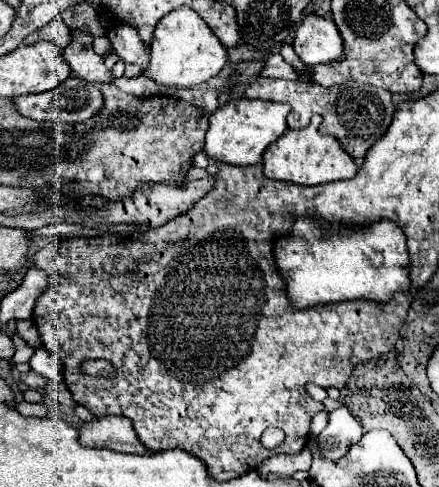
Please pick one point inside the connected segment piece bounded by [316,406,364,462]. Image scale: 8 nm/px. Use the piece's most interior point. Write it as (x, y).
(343, 430)

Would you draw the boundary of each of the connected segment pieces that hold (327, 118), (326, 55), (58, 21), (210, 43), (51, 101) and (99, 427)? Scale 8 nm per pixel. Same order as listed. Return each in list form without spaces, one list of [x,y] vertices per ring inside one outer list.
[[[258,78],[244,90],[246,98],[262,98],[262,100],[274,100],[274,102],[286,102],[292,106],[288,114],[288,128],[304,128],[308,126],[312,114],[322,114],[322,130],[326,134],[338,136],[342,142],[342,148],[352,158],[362,158],[368,148],[372,148],[374,142],[378,142],[394,114],[392,94],[388,90],[366,90],[358,82],[348,84],[336,84],[330,88],[324,88],[320,84],[308,84],[308,82],[292,82],[292,80],[274,80],[274,78]]]
[[[308,14],[300,22],[294,38],[294,50],[308,66],[342,58],[342,38],[332,20]]]
[[[54,18],[52,22],[48,22],[46,26],[42,26],[40,30],[32,32],[30,36],[26,36],[22,40],[22,44],[36,44],[40,40],[48,40],[48,42],[54,42],[60,50],[70,42],[70,32],[68,32],[68,26],[64,24],[62,18]]]
[[[186,6],[170,12],[158,22],[148,52],[150,52],[150,62],[148,68],[142,70],[142,74],[154,80],[156,84],[180,86],[180,88],[194,88],[210,80],[224,68],[228,60],[226,48],[210,30],[210,26],[206,26],[204,20]]]
[[[68,78],[60,86],[40,92],[40,94],[28,94],[12,100],[16,104],[16,110],[32,120],[54,120],[54,122],[84,122],[92,118],[100,106],[102,106],[102,94],[96,84],[92,82],[80,82],[78,78]]]
[[[104,416],[86,422],[80,428],[80,444],[92,448],[110,448],[126,454],[150,454],[138,440],[132,420],[126,416]]]

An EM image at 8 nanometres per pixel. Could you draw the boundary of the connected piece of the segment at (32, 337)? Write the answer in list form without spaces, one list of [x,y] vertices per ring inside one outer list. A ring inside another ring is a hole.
[[[18,320],[18,330],[16,330],[16,334],[18,334],[20,338],[24,338],[26,344],[32,346],[32,348],[40,348],[40,346],[42,346],[40,334],[38,334],[38,330],[34,328],[34,324],[32,324],[30,320]]]

